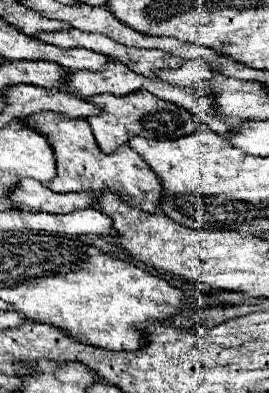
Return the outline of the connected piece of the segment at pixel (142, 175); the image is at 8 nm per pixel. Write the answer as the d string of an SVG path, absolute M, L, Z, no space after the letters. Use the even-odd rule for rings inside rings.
M42 111L26 119L28 125L40 129L52 143L56 153L56 177L48 183L48 187L56 193L70 193L70 191L92 191L92 189L110 189L116 193L124 193L130 205L140 207L142 211L156 213L158 203L164 197L160 177L150 169L150 165L128 145L120 147L116 153L106 155L100 151L92 127L86 119L66 119L56 111Z

